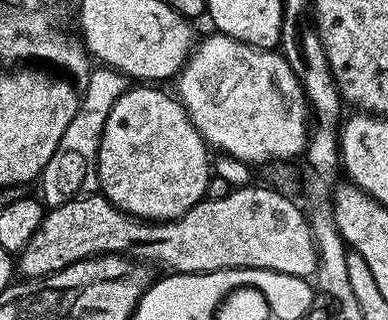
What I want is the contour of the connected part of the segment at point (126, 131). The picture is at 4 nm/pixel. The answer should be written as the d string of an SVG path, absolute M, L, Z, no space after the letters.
M130 86L125 93L112 106L111 113L108 114L107 124L104 126L102 141L99 144L98 158L98 187L101 195L118 207L122 212L127 212L129 216L137 216L139 220L179 220L180 217L192 206L196 206L202 201L206 194L206 187L212 175L210 169L210 156L208 145L202 139L202 135L196 130L196 126L190 121L190 116L186 109L182 107L182 101L170 96L166 92L161 92L158 86Z

